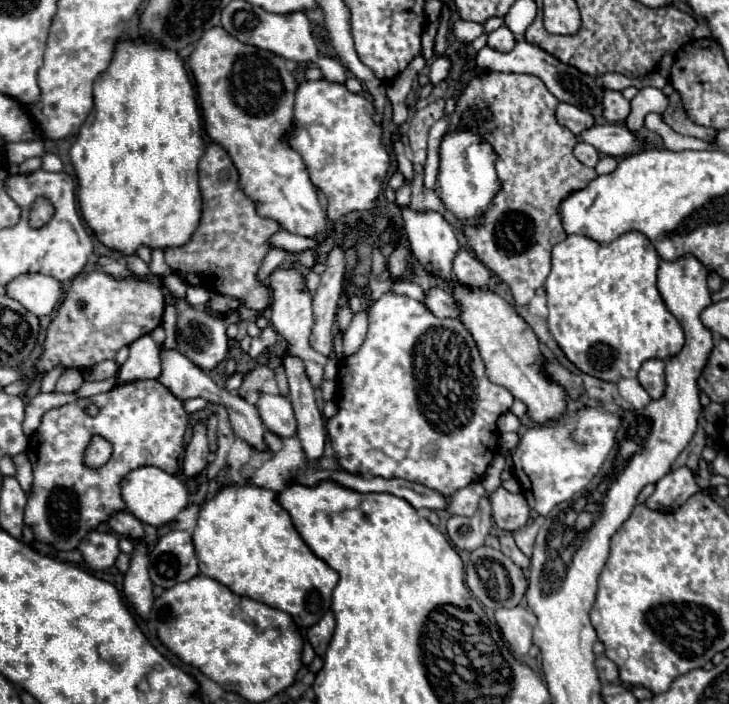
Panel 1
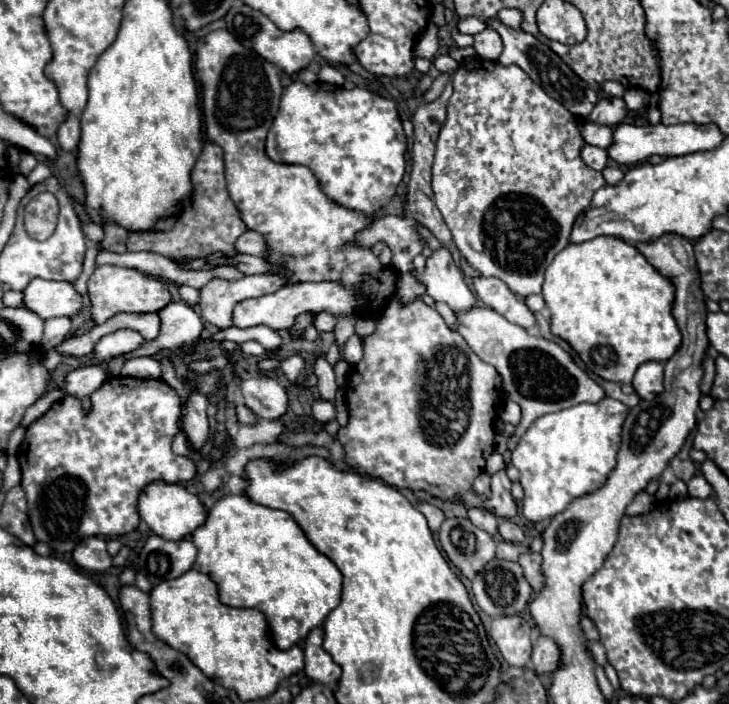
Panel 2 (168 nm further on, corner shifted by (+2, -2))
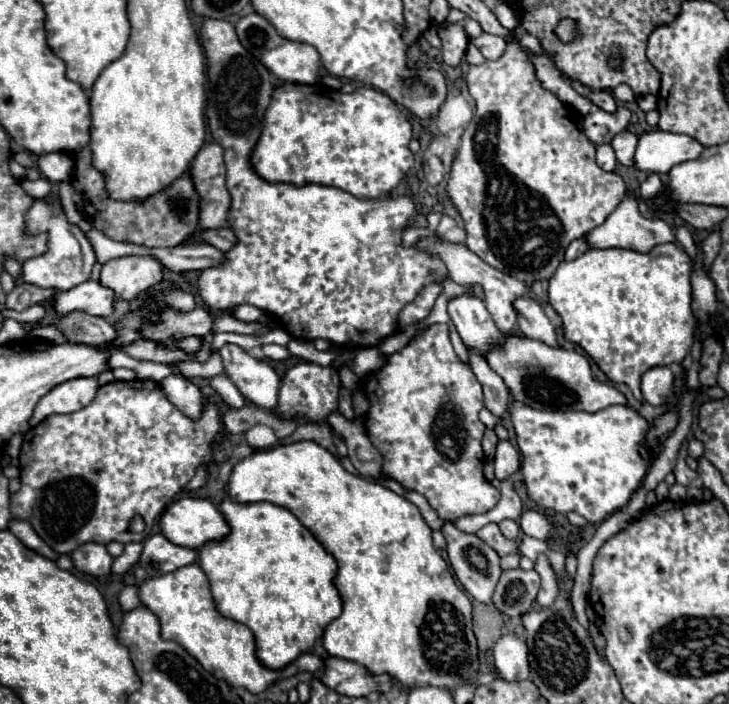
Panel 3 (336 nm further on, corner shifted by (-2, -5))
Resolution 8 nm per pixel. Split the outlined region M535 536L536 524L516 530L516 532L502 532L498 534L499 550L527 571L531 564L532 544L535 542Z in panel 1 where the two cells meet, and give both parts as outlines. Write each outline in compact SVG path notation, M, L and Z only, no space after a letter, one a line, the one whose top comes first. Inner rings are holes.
M536 524L534 526L526 526L516 532L511 532L516 546L520 549L526 557L532 556L532 544L535 542Z
M502 532L498 534L498 541L500 544L499 550L508 556L510 560L514 561L516 565L520 566L524 570L528 570L531 564L531 557L526 557L523 552L518 549L516 542L511 533Z

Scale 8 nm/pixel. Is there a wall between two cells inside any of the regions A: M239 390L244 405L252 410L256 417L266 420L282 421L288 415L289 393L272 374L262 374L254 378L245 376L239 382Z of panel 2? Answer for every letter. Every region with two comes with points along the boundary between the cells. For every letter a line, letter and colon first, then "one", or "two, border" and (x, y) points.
A: one

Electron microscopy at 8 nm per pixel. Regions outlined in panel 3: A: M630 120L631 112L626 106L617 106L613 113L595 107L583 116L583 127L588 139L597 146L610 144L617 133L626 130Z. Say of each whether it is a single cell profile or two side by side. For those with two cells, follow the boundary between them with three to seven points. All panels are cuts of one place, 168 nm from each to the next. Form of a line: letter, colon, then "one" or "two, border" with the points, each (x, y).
A: one

